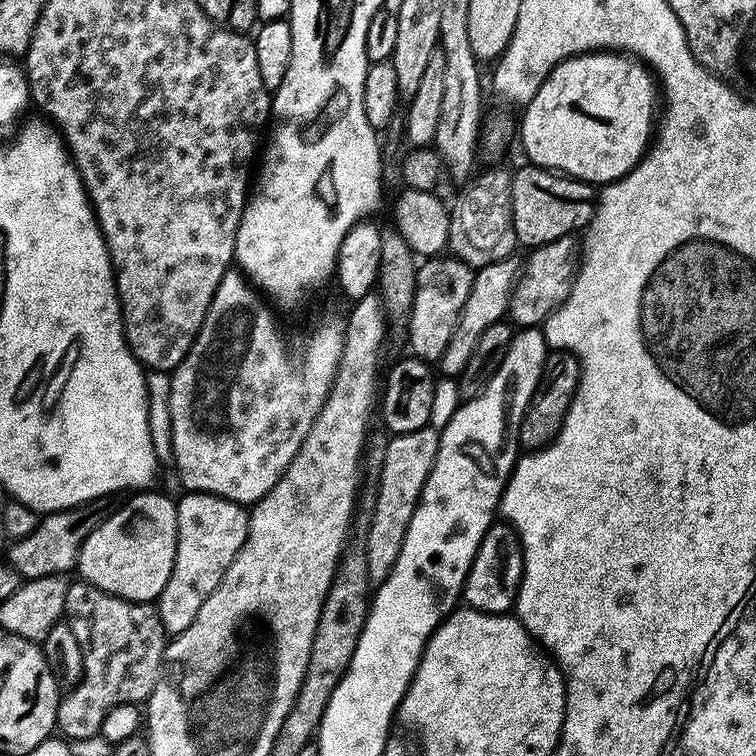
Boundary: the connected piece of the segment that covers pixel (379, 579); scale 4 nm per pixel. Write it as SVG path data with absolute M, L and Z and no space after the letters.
M431 426L414 430L414 434L392 436L388 441L386 462L384 469L380 471L376 488L376 509L371 524L366 528L368 573L373 585L379 586L387 582L388 575L394 570L402 554L402 546L406 546L410 522L414 522L414 514L426 490L426 482L436 465L439 449L440 432Z

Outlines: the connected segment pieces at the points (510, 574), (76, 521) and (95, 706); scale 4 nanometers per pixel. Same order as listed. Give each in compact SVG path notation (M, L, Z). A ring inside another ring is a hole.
M497 522L486 534L482 546L472 563L470 574L464 583L462 600L475 612L491 616L507 616L516 607L524 577L524 548L520 545L520 533L507 522Z
M115 495L104 496L92 504L84 504L80 508L71 508L69 512L53 512L41 519L38 530L30 534L25 540L17 540L11 546L12 567L22 574L25 581L41 580L51 576L64 576L75 569L80 562L80 551L86 546L86 538L94 534L115 512L119 512L122 504Z
M79 583L69 585L66 620L78 637L78 646L82 646L84 677L77 688L71 689L61 699L56 715L59 735L68 742L92 739L100 735L110 710L127 704L140 706L147 702L160 681L164 670L164 655L170 643L168 631L164 628L159 607L155 603L135 604L114 594L106 594L106 590L98 590L93 584Z

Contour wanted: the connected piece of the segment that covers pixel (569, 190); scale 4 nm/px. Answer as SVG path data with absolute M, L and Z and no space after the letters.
M533 164L516 170L512 178L512 209L516 239L528 250L547 248L559 240L567 240L583 233L596 216L598 192L584 180L554 173Z

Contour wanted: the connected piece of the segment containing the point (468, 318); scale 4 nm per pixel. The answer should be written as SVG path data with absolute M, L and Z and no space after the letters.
M513 258L494 262L490 266L479 269L474 278L474 290L470 290L470 298L466 302L466 310L462 310L462 318L458 322L458 330L454 330L454 338L450 338L450 346L446 346L446 354L440 359L438 368L448 378L460 378L467 370L471 356L482 341L482 336L490 326L503 321L512 307L512 292L520 278L522 264Z

